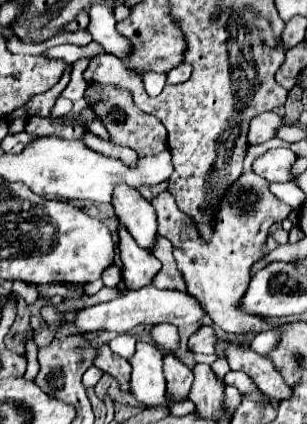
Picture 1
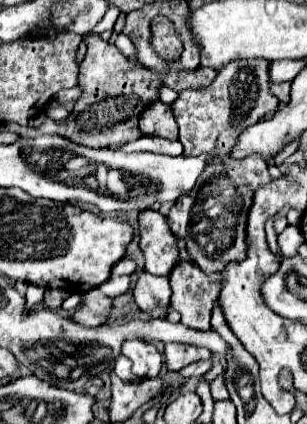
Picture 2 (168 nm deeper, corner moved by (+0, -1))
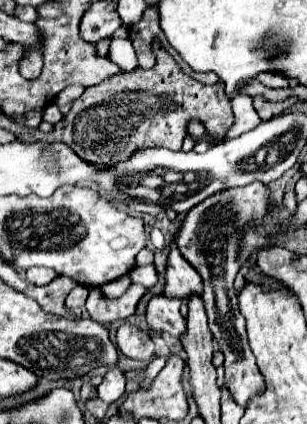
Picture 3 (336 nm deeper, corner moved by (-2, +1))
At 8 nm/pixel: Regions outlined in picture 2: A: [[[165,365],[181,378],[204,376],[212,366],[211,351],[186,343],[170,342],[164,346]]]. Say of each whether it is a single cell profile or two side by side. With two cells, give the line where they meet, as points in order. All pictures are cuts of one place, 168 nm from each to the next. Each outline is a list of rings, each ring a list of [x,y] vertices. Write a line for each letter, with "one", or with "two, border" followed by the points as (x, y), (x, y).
A: two, border (210, 358), (192, 362), (177, 373)

